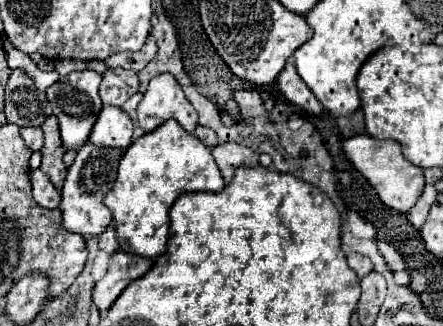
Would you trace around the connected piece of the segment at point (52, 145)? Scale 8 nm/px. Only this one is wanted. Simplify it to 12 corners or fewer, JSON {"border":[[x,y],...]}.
{"border":[[58,118],[42,124],[44,148],[40,170],[60,190],[66,166]]}

